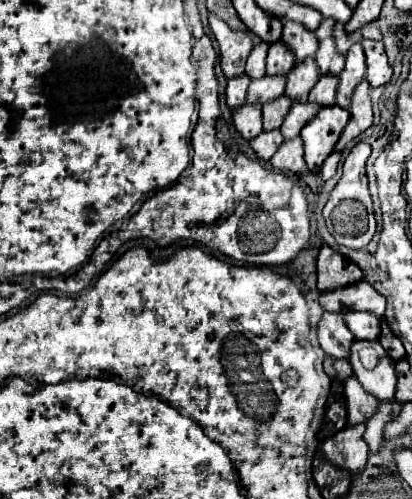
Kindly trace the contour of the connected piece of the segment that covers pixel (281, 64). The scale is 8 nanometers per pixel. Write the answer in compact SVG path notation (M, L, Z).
M276 41L268 49L268 59L266 59L266 73L268 75L286 75L294 67L294 55L284 47L284 41Z

